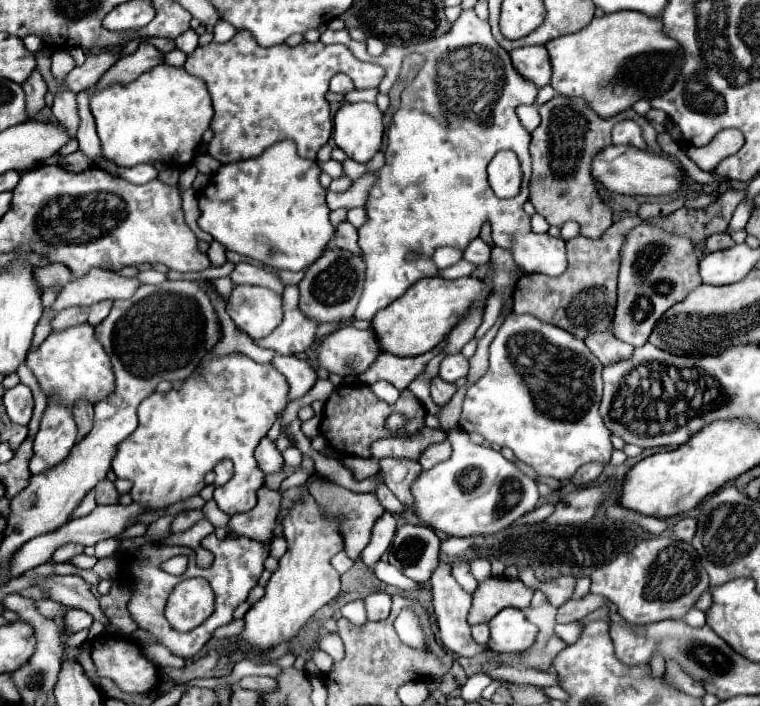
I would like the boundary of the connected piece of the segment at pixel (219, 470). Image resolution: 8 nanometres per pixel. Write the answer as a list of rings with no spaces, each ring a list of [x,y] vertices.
[[[228,459],[220,461],[220,463],[214,467],[214,475],[216,475],[216,479],[214,479],[214,487],[224,485],[224,483],[232,477],[232,473],[234,473],[234,465],[232,465],[232,461],[228,461]]]

